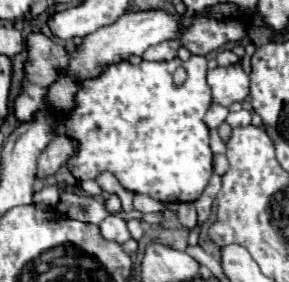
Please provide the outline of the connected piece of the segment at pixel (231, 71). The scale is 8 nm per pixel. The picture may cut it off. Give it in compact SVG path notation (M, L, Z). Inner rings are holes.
M240 65L216 67L208 71L208 85L214 103L226 103L226 99L244 99L248 95L250 79Z

